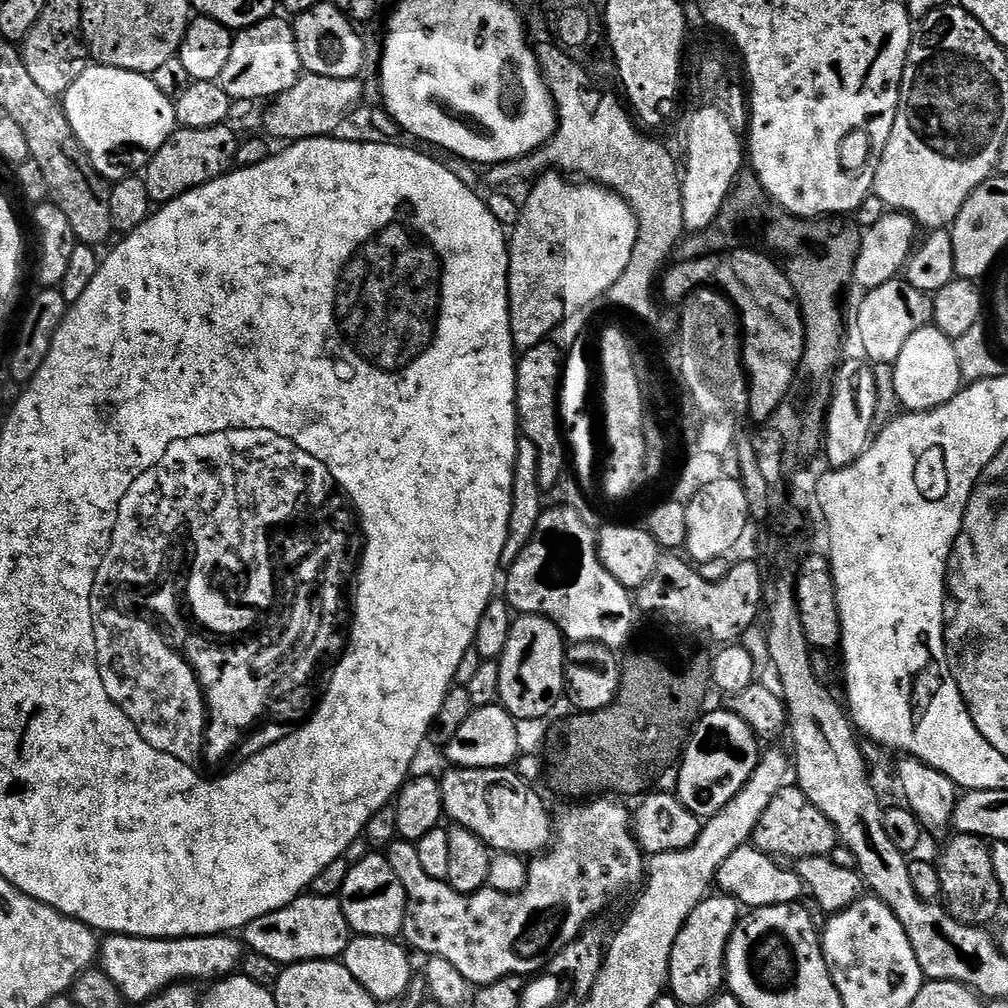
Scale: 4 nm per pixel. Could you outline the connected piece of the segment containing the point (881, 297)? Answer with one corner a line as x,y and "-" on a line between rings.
906,278
882,282
882,286
867,289
861,296
864,297
856,308
856,336
864,347
863,355
876,366
895,365
902,354
902,346
906,346
918,330
932,324
932,296
910,286

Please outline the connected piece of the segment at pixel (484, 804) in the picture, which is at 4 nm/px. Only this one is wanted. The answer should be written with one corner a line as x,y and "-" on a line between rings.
457,768
447,769
445,776
439,777
444,803
444,815
453,825
470,830
478,834
488,843
489,848
496,852
509,852
515,856
525,858
535,857
545,851
554,839
554,816
548,813
544,800
535,791
533,785
527,784
511,768

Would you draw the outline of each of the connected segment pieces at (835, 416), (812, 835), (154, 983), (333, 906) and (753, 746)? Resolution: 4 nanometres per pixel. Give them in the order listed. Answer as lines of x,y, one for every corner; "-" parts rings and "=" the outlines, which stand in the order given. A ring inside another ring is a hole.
845,359
836,373
822,449
832,470
856,463
874,436
872,423
876,420
876,376
872,373
873,365
863,359
860,360
=
785,786
781,792
766,806
766,814
758,818
758,826
754,830
751,843
758,850
773,858
792,856
793,861
801,860
807,856
826,856
838,846
836,827
802,794
802,790
795,786
=
108,934
98,944
100,971
106,973
118,990
122,990
132,1006
147,1005
149,1000
172,984
227,978
239,969
241,959
241,941
232,934
185,936
183,940
147,940
141,936
=
311,894
300,896
274,914
254,918
254,922
242,930
243,943
251,951
266,954
266,958
274,958
274,962
282,966
301,964
307,960
335,960
343,957
353,935
337,897
=
731,710
723,711
709,711
701,715
678,764
680,773
676,776
675,795
695,816
701,818
718,814
718,810
726,807
739,794
750,774
754,774
762,755
761,741
751,726
742,722
742,718

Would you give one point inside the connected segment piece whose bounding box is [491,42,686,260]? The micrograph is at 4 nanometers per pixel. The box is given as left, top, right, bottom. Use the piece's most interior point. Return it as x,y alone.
594,135

